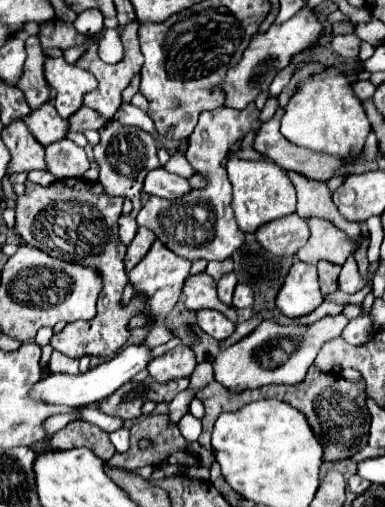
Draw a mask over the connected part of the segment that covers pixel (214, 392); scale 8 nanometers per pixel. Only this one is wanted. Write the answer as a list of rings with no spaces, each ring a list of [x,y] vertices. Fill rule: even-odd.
[[[210,382],[208,386],[202,388],[202,402],[206,406],[206,416],[202,420],[202,446],[206,450],[210,450],[210,434],[212,434],[212,426],[216,422],[216,418],[222,412],[232,412],[238,410],[238,394],[228,392],[222,384]]]

